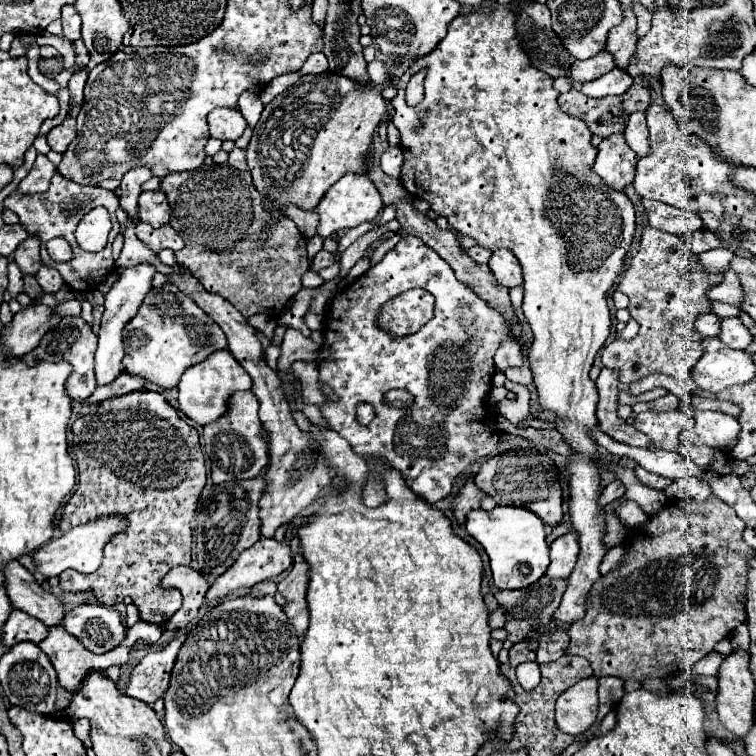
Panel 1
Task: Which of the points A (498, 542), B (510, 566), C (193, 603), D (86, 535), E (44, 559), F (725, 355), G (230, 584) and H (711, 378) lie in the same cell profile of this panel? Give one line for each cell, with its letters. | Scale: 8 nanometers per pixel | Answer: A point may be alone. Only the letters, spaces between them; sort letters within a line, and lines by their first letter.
A B
C
D E
F H
G

